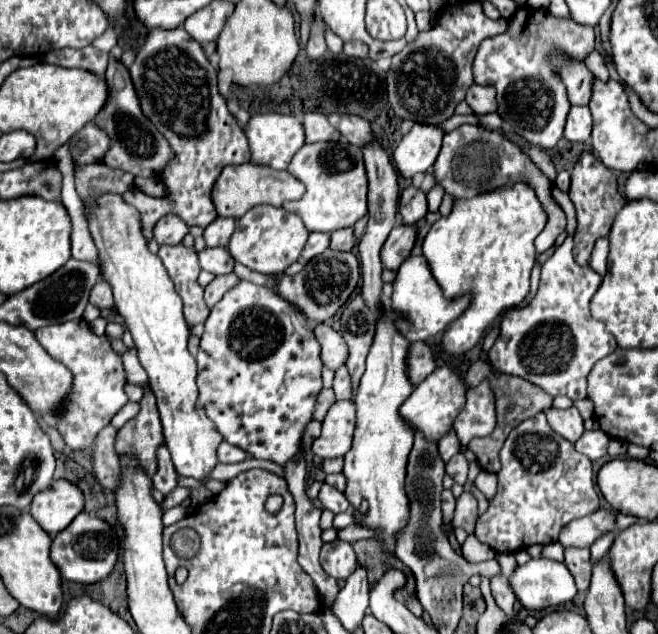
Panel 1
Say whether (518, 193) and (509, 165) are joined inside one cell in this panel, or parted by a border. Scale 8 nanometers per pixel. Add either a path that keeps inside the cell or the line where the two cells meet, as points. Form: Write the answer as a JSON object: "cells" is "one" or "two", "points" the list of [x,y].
{"cells":"two","points":[[489,192],[501,186],[506,187],[506,185],[524,182],[535,189],[543,206]]}

